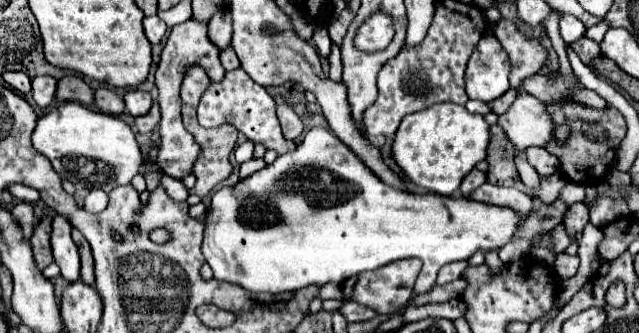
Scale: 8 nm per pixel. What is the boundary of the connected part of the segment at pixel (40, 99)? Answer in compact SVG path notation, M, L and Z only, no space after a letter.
M34 77L32 79L32 97L38 107L48 107L54 101L56 79L54 77Z

